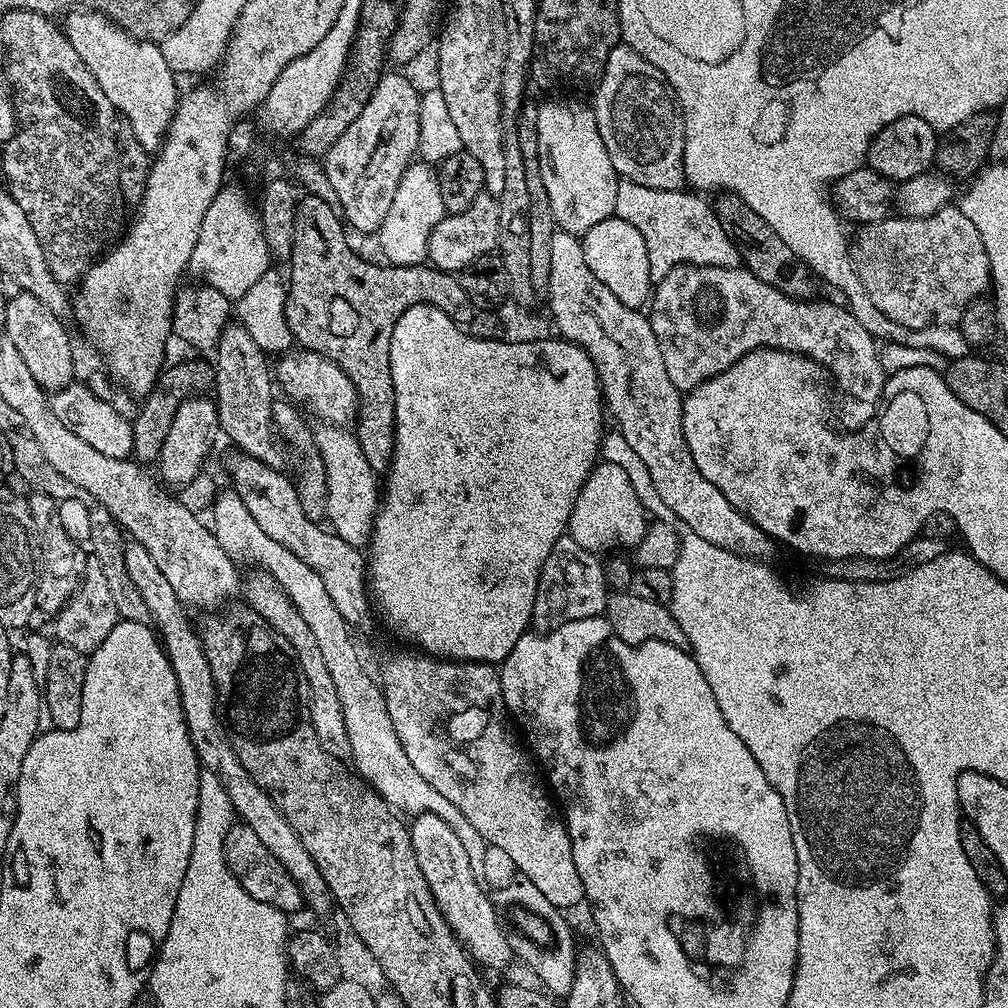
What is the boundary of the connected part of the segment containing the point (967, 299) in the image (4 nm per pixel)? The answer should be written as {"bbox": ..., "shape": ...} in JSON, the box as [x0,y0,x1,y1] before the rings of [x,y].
{"bbox":[850,206,994,328],"shape":[[[949,206],[938,210],[938,214],[930,214],[930,218],[889,218],[873,224],[865,224],[854,236],[850,248],[852,263],[856,265],[858,278],[862,278],[862,286],[866,294],[870,294],[870,302],[878,306],[886,318],[894,322],[902,322],[902,326],[921,328],[934,326],[947,328],[959,325],[962,314],[970,302],[981,299],[984,292],[994,280],[994,271],[990,268],[990,258],[986,254],[986,246],[982,246],[982,234],[978,234],[971,215],[967,211]]]}

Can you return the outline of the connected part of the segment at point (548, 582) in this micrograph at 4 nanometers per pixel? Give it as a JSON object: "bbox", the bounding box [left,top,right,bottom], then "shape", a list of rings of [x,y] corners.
{"bbox":[531,534,610,634],"shape":[[[565,534],[558,542],[554,542],[554,550],[550,550],[550,558],[546,558],[542,566],[534,598],[531,627],[543,634],[566,622],[601,615],[608,607],[609,595],[610,585],[604,579],[601,557],[578,546],[578,542],[574,542],[571,536]]]}

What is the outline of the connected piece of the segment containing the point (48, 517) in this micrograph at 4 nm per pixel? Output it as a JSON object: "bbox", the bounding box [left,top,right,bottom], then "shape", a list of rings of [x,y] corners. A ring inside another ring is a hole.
{"bbox":[26,490,86,614],"shape":[[[35,490],[26,496],[30,518],[31,531],[34,533],[34,548],[38,553],[38,571],[36,574],[36,607],[42,613],[55,614],[67,604],[68,599],[80,588],[84,579],[84,561],[86,552],[82,549],[81,541],[70,538],[62,526],[60,506],[50,494],[42,494]]]}

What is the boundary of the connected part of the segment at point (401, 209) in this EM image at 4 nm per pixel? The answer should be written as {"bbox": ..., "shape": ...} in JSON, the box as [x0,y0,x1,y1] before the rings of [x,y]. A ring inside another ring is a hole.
{"bbox":[378,162,445,266],"shape":[[[423,162],[409,164],[394,194],[394,206],[390,206],[390,214],[386,214],[386,222],[382,222],[378,233],[380,248],[388,259],[385,261],[392,266],[425,263],[428,259],[430,234],[445,214],[437,169]]]}

